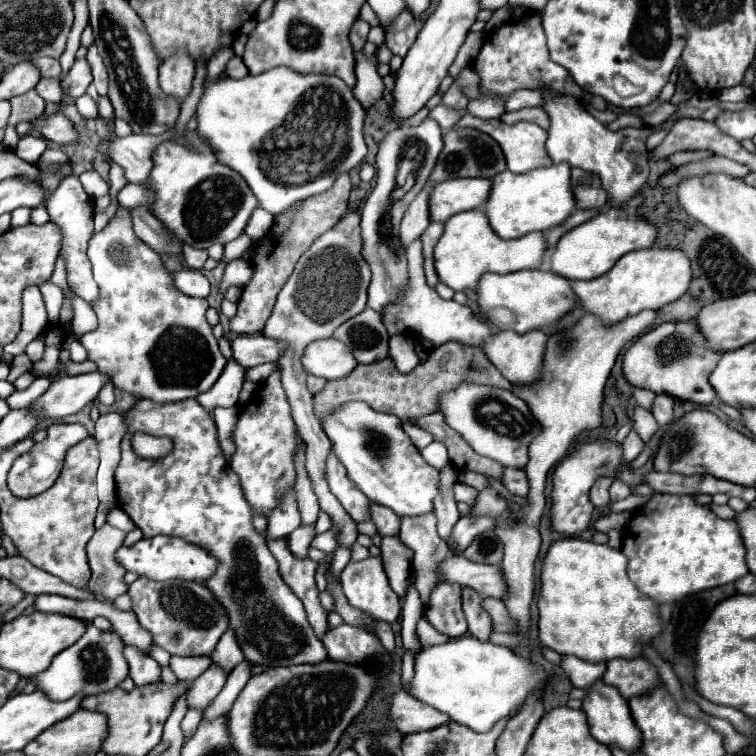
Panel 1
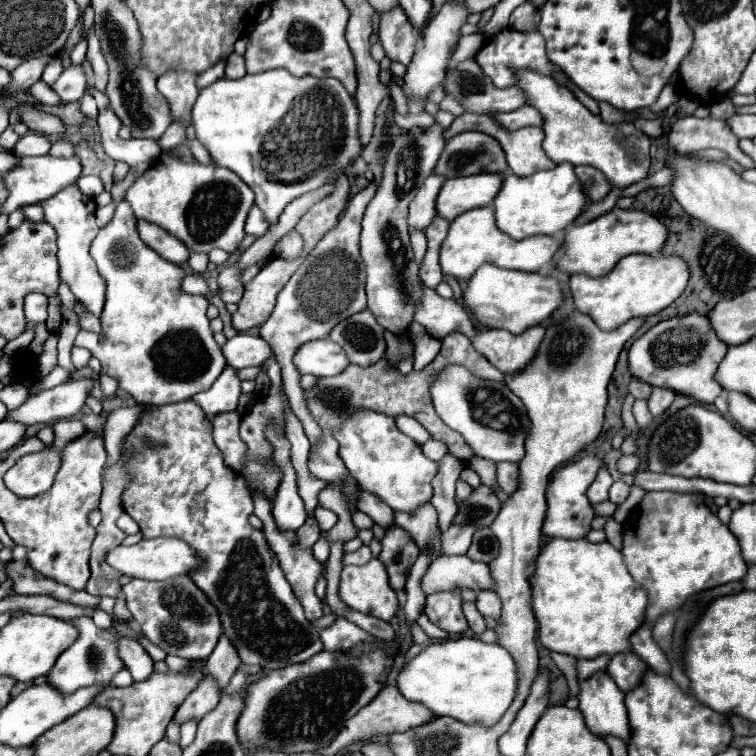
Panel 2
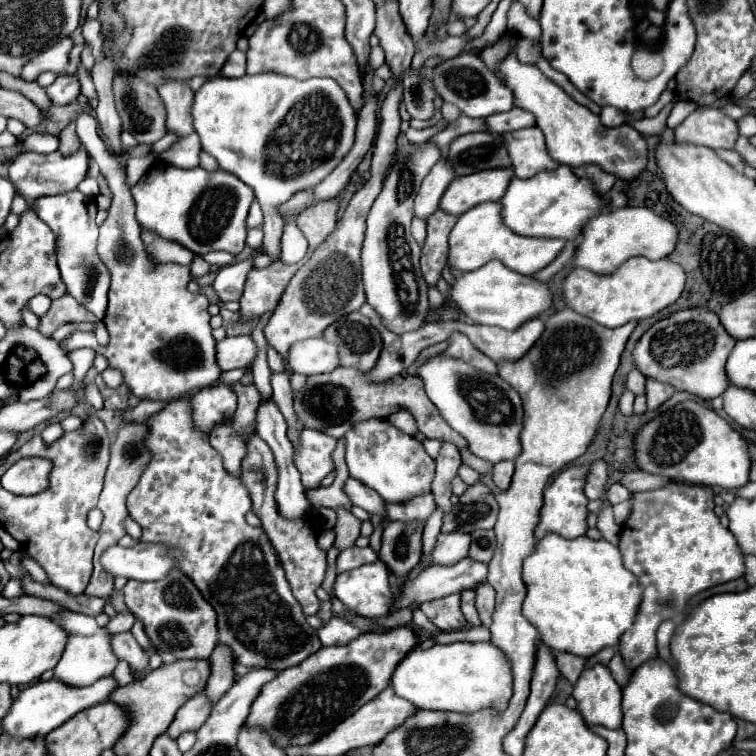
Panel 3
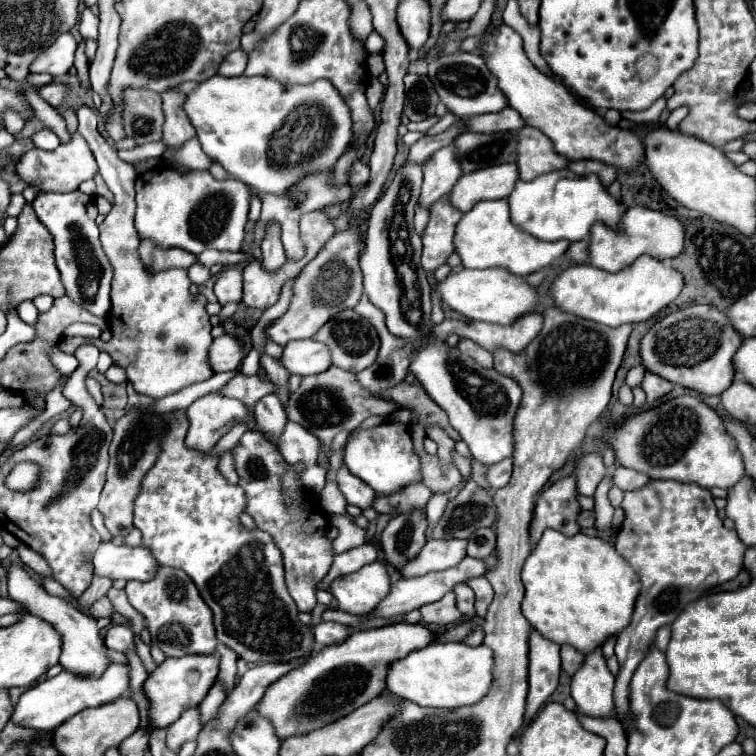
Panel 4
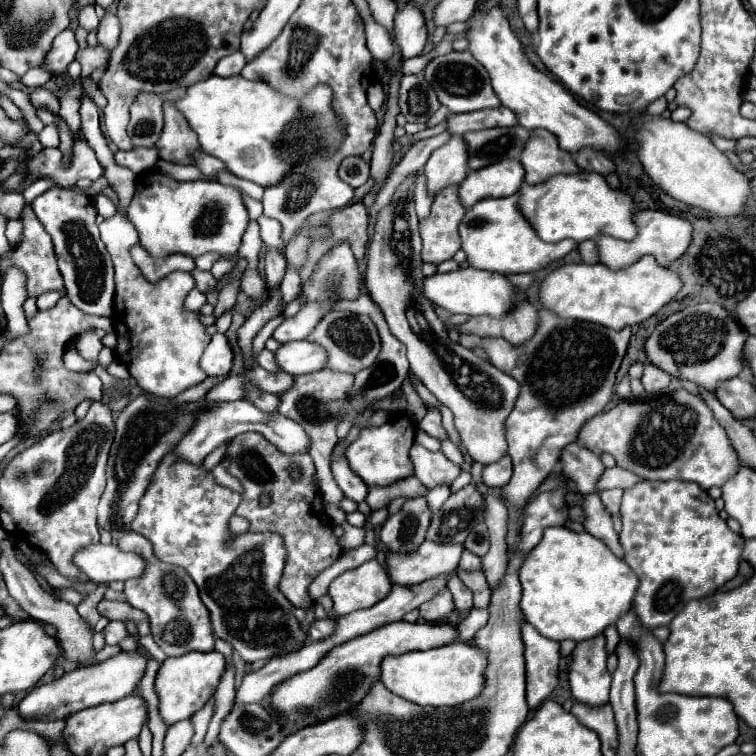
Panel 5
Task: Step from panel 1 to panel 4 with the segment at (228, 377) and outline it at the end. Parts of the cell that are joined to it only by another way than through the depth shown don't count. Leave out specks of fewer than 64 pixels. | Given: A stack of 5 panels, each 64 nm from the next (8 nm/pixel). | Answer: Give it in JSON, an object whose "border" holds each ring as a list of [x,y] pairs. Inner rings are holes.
{"border":[[[206,394],[188,408],[190,428],[184,444],[196,452],[210,452],[214,444],[224,436],[222,430],[232,428],[238,422],[246,422],[248,430],[258,430],[258,424],[248,416],[248,408],[240,400],[224,398],[220,394]]]}

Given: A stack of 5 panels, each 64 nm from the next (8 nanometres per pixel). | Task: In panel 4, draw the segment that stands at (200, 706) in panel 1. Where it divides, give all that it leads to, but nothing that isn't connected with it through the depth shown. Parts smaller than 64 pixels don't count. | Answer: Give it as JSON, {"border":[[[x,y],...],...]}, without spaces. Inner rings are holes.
{"border":[[[198,708],[186,710],[180,720],[176,720],[172,726],[168,726],[168,736],[166,736],[166,746],[172,752],[178,752],[184,742],[194,740],[200,732],[200,714]]]}

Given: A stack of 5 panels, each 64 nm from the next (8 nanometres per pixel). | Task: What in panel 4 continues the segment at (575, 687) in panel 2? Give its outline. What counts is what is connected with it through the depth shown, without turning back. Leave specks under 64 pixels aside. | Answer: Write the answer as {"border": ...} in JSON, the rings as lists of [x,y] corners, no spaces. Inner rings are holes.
{"border":[[[564,644],[564,646],[560,648],[560,656],[562,656],[562,668],[564,668],[570,676],[576,672],[576,666],[580,666],[582,660],[584,660],[584,654],[578,652],[574,646],[568,646],[568,644]]]}

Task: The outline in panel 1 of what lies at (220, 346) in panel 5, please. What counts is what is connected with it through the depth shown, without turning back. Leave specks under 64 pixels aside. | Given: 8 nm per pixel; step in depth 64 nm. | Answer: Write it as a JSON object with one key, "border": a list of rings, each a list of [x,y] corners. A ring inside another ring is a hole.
{"border":[[[236,336],[230,342],[232,358],[244,368],[252,368],[264,362],[276,362],[284,344],[276,340],[268,340],[266,336]]]}

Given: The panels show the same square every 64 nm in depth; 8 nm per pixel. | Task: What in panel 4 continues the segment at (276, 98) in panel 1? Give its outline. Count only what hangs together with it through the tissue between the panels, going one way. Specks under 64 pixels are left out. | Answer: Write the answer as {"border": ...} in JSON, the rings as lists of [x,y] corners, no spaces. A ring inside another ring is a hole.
{"border":[[[216,74],[206,82],[200,82],[186,96],[184,112],[196,128],[202,150],[210,158],[220,162],[230,176],[242,180],[248,186],[254,186],[256,190],[260,190],[260,194],[280,194],[284,192],[284,188],[290,188],[290,184],[296,184],[296,180],[302,180],[304,174],[332,168],[336,160],[346,152],[348,140],[352,138],[352,120],[348,106],[342,102],[342,96],[336,92],[336,88],[328,84],[328,80],[284,88],[280,86],[280,82],[268,80],[264,76],[224,78]],[[276,222],[270,224],[270,232],[262,240],[260,248],[262,248],[262,266],[264,266],[264,270],[268,270],[268,272],[280,270],[280,266],[286,262],[286,254],[284,254],[282,242],[280,242],[280,228],[278,228]]]}

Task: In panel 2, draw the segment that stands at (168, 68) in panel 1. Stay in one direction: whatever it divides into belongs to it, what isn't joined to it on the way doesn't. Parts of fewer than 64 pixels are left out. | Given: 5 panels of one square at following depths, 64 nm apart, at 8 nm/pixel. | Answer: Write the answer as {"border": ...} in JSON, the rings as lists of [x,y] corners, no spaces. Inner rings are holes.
{"border":[[[166,72],[158,78],[158,90],[170,104],[172,120],[180,122],[184,128],[192,122],[192,104],[198,96],[194,80],[196,74],[192,72]]]}

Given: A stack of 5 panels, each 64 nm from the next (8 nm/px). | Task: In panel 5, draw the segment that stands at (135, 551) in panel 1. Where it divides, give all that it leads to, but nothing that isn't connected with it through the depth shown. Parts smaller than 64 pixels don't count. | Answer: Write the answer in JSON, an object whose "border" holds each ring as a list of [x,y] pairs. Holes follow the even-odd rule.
{"border":[[[90,544],[80,548],[74,566],[96,584],[110,584],[114,580],[130,580],[144,572],[144,560],[138,554],[122,552],[114,544]]]}

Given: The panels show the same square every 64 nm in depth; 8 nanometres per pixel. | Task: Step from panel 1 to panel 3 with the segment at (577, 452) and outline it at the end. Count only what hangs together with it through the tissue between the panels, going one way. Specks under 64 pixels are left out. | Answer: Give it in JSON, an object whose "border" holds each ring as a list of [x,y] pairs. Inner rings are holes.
{"border":[[[572,466],[562,470],[552,484],[544,490],[544,504],[540,508],[540,522],[536,526],[536,540],[540,540],[546,532],[556,532],[564,538],[578,538],[586,534],[586,502],[588,498],[584,496],[584,476],[588,472],[588,466]]]}

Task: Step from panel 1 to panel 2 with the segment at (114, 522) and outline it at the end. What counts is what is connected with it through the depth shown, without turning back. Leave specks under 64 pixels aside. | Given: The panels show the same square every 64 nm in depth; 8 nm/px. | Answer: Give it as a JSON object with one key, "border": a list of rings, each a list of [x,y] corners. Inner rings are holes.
{"border":[[[125,512],[118,518],[116,524],[127,535],[133,535],[140,531],[137,523]]]}

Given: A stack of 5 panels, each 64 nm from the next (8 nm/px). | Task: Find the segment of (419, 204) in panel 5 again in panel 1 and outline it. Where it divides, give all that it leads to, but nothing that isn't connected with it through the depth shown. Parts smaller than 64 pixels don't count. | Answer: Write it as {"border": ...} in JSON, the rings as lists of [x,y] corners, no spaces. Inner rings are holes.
{"border":[[[416,238],[408,246],[406,252],[408,252],[410,282],[408,282],[408,288],[404,290],[404,294],[400,296],[400,300],[396,304],[388,306],[384,312],[384,326],[388,328],[388,334],[392,336],[392,334],[416,334],[418,332],[420,336],[428,338],[434,346],[440,346],[446,340],[460,340],[462,344],[468,344],[468,346],[480,346],[492,334],[492,330],[468,306],[462,306],[454,300],[442,300],[438,296],[438,292],[426,284],[424,270],[422,270],[422,264],[424,264],[422,240]]]}

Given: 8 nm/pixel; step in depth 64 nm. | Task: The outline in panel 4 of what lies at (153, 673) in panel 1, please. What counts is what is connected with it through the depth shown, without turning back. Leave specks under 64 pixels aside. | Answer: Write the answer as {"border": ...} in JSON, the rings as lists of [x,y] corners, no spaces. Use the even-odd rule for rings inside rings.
{"border":[[[114,624],[108,628],[106,632],[106,638],[104,638],[104,644],[112,650],[122,650],[126,652],[128,648],[134,648],[134,640],[132,640],[132,630],[128,626],[120,626],[120,624]]]}

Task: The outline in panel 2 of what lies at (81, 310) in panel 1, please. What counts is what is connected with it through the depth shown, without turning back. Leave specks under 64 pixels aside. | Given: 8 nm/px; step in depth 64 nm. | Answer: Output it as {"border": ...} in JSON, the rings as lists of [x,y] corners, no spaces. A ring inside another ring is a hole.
{"border":[[[86,312],[86,316],[80,318],[80,328],[82,330],[92,330],[96,334],[102,334],[102,326],[100,326],[100,320],[96,316],[92,316],[92,312]]]}

